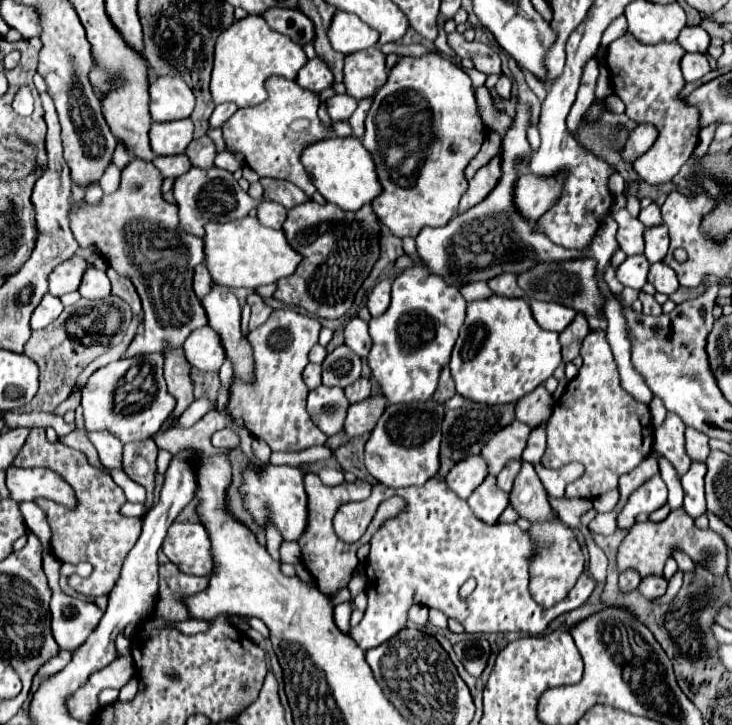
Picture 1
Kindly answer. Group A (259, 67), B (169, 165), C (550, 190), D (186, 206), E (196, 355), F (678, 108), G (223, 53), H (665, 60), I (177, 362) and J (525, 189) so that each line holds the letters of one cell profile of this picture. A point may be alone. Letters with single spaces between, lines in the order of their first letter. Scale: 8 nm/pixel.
A G
B
C J
D
E
F H
I

